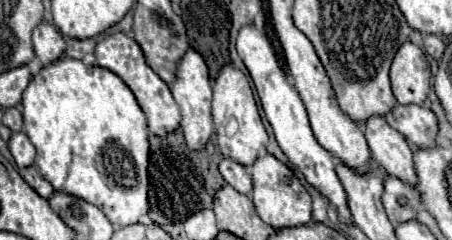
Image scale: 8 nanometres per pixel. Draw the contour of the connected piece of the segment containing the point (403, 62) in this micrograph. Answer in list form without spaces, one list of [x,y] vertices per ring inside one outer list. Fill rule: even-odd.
[[[404,42],[392,60],[390,80],[398,104],[424,106],[430,92],[430,66],[424,52],[412,42]]]

